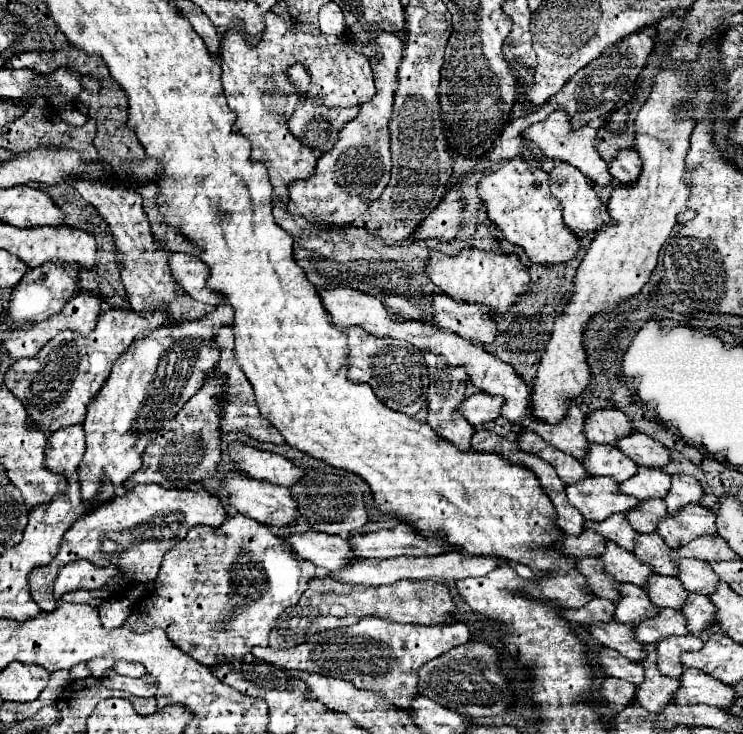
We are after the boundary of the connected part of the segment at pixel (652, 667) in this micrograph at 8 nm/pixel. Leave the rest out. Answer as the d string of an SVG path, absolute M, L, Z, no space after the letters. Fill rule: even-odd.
M651 645L645 647L647 647L647 659L643 661L645 681L637 685L635 701L643 705L649 713L659 715L659 711L663 711L673 701L673 695L679 689L679 681L661 675L657 667L657 649Z

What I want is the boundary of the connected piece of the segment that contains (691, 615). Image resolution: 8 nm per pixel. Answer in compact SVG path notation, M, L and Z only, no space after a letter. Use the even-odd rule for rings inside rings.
M691 593L687 597L687 603L683 607L683 615L687 617L687 629L693 633L693 635L699 635L701 631L713 627L717 623L715 619L715 603L711 603L709 597L705 595L695 595Z

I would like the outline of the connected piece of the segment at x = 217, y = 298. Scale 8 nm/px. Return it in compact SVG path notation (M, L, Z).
M169 253L169 267L175 281L193 299L209 305L219 305L223 301L223 295L219 295L219 291L211 291L207 287L209 267L199 257L189 253Z

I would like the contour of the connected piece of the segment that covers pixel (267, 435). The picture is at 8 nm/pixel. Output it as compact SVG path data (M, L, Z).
M223 327L215 339L215 343L221 347L221 363L215 367L215 371L227 371L229 375L229 381L227 381L227 387L231 387L231 399L227 399L227 403L223 403L223 431L225 433L233 433L233 431L239 431L239 433L247 433L249 437L257 439L257 441L263 441L263 443L275 443L275 445L281 445L285 443L283 435L267 421L261 417L259 409L257 409L257 403L255 403L255 393L253 393L253 387L251 383L247 383L247 377L243 375L241 367L239 367L239 361L235 359L233 355L233 335L231 335L231 327Z

